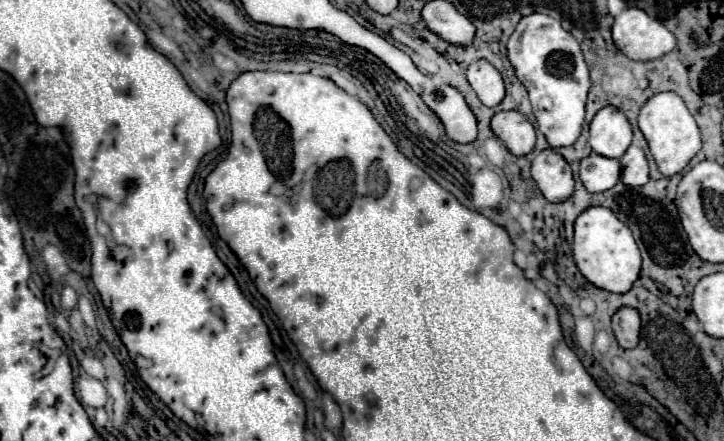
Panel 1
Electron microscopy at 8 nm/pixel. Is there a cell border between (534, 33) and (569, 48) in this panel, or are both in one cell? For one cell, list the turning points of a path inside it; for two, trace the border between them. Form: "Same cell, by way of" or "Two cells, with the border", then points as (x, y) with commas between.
Same cell, by way of (553, 35)

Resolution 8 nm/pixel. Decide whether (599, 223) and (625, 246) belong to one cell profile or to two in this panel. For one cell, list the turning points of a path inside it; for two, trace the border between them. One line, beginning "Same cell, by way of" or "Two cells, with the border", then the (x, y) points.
Same cell, by way of (609, 239)

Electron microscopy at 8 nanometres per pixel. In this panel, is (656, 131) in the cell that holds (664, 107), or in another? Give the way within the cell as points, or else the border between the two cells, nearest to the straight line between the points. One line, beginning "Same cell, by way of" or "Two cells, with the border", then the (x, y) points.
Same cell, by way of (656, 119)

